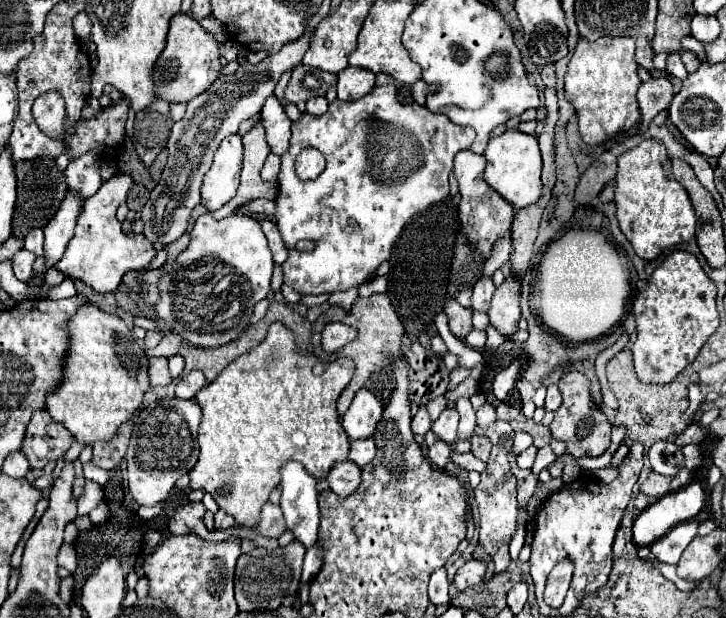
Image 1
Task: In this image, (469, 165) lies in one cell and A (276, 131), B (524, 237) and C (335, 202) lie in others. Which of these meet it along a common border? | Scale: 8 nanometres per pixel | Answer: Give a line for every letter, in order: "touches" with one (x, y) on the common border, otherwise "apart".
A: apart
B: touches (513, 221)
C: touches (455, 156)

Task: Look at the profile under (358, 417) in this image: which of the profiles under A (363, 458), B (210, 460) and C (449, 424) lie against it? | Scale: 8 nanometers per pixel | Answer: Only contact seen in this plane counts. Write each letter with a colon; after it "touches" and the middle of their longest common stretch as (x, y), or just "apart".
A: touches (360, 439)
B: touches (343, 429)
C: apart

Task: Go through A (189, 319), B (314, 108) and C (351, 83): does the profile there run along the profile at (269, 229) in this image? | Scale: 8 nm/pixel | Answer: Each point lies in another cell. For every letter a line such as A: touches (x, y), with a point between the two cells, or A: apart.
A: touches (267, 241)
B: apart
C: apart

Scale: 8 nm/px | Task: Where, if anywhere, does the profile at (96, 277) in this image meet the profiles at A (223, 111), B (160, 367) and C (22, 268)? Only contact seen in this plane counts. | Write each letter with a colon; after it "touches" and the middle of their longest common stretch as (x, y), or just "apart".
A: touches (147, 238)
B: apart
C: apart

